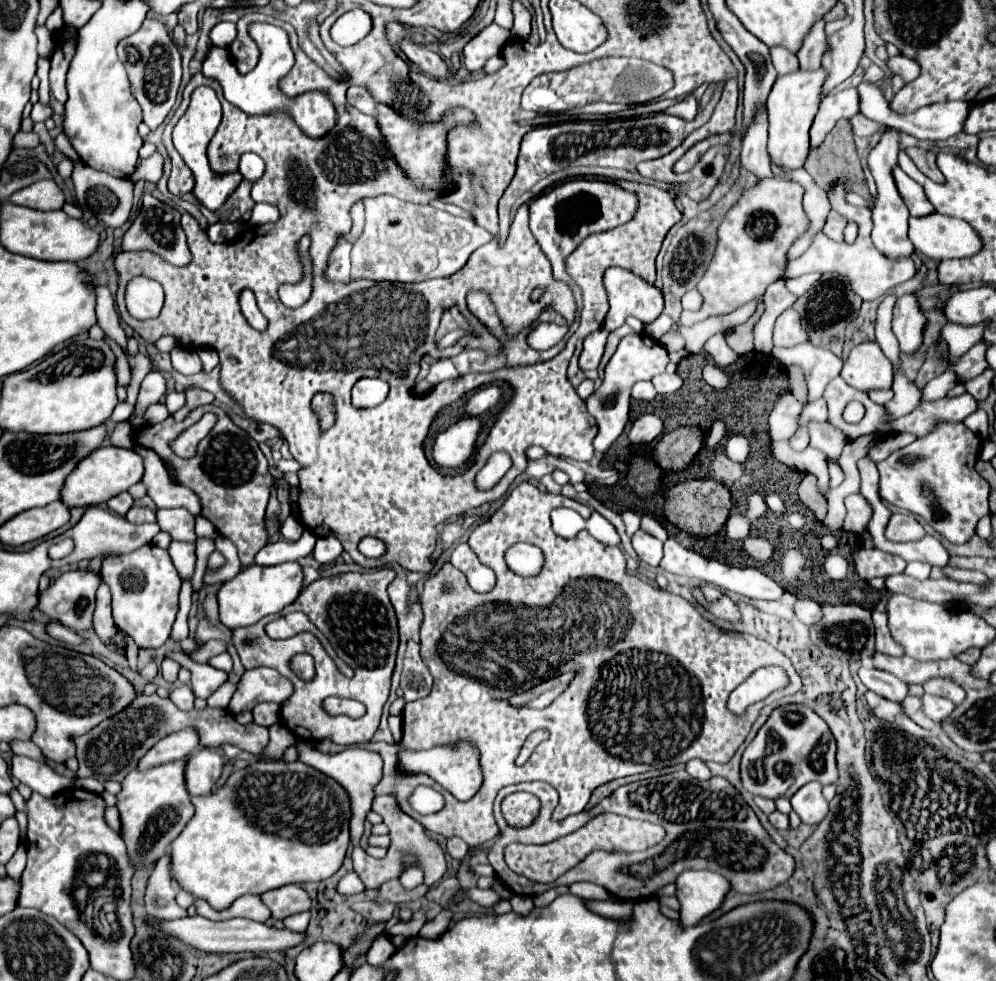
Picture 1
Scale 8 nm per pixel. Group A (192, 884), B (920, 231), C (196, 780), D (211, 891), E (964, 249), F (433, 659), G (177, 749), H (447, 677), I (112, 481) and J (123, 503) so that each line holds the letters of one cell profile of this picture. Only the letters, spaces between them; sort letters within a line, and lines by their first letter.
A D
B E
C
F H
G
I
J

